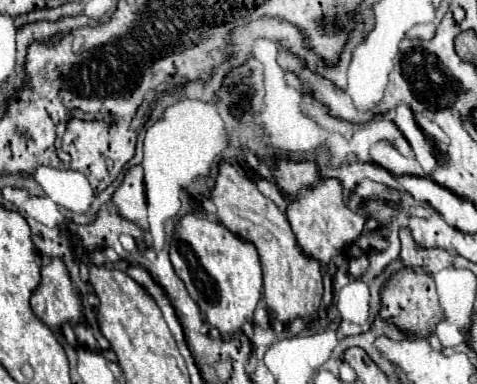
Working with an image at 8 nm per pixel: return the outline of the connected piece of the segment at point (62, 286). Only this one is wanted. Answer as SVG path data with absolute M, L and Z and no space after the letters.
M51 259L51 263L41 267L41 285L37 287L37 291L31 297L31 309L51 329L61 329L63 323L85 323L81 299L73 291L73 283L71 283L69 271L63 261Z

